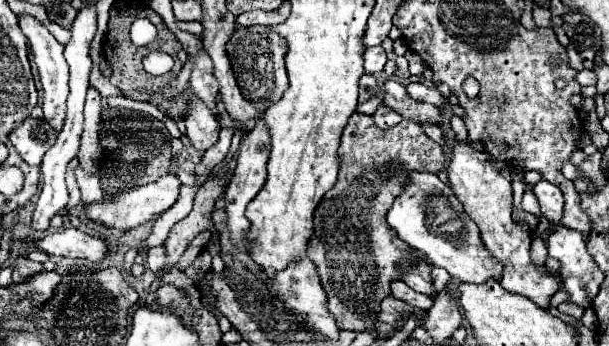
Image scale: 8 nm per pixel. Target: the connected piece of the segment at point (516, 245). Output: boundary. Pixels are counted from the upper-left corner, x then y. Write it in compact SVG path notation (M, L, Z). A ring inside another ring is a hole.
M454 143L452 161L448 165L448 177L454 195L464 205L464 211L478 225L484 245L504 265L504 275L500 279L500 285L506 291L528 297L542 309L550 309L552 295L558 289L562 289L562 277L554 271L548 271L546 267L538 267L532 263L530 257L532 239L530 239L528 223L514 219L512 177L508 165L506 163L494 165L490 155L474 151L470 143Z

